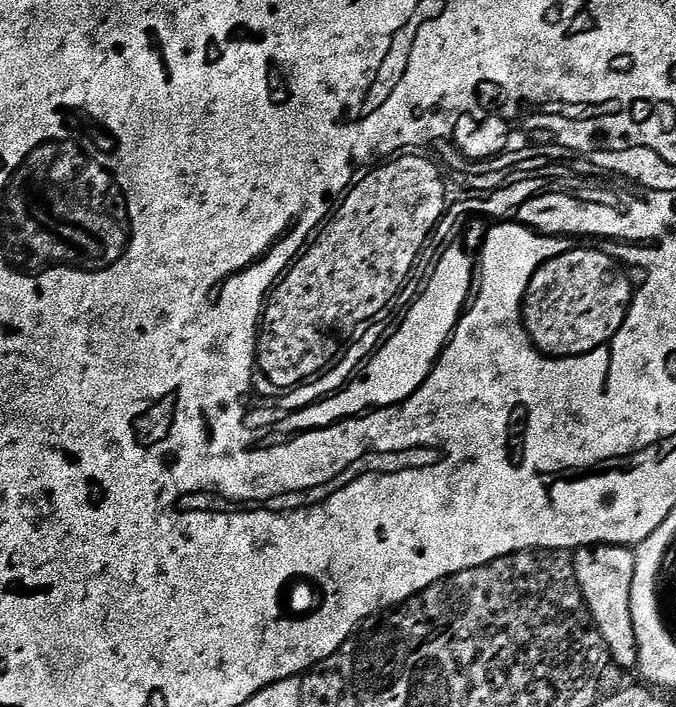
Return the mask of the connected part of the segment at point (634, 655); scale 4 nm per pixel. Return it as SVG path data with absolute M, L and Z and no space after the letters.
M591 544L588 548L575 549L572 557L574 570L578 578L578 586L582 590L582 598L592 615L594 626L598 626L598 634L602 634L602 642L606 642L611 663L620 668L635 669L639 665L638 638L634 634L634 618L630 614L630 590L634 586L634 570L636 554L631 547L623 544Z

